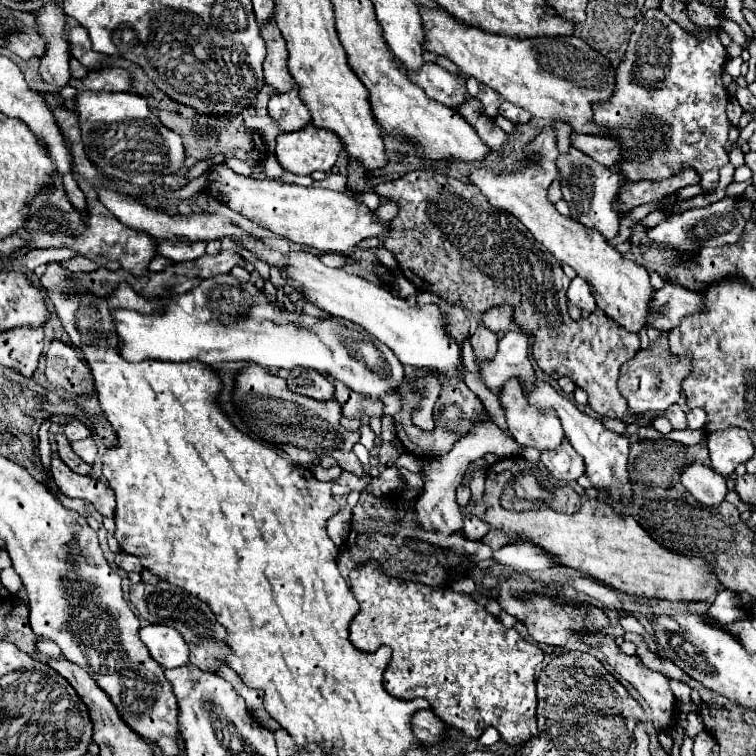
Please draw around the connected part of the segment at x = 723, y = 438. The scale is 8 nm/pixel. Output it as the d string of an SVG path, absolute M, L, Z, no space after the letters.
M725 429L709 433L707 437L711 467L721 475L731 475L739 463L753 457L755 445L745 429Z

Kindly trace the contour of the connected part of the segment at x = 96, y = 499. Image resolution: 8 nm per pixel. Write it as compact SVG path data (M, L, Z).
M55 451L51 455L51 475L53 475L53 481L59 485L59 489L67 497L77 497L77 499L85 499L85 501L93 503L97 507L97 511L103 513L105 517L113 517L113 513L115 513L113 491L103 481L91 479L87 475L77 475L57 455L59 453L55 453Z

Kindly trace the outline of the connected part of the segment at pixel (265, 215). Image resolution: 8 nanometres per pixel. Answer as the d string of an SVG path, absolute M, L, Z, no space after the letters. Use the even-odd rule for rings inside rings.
M227 165L213 167L209 181L219 183L219 199L233 211L269 227L273 233L291 239L293 243L313 247L319 253L347 253L367 237L383 237L389 233L389 223L383 223L375 211L347 193L289 185L271 179L243 177L231 171Z

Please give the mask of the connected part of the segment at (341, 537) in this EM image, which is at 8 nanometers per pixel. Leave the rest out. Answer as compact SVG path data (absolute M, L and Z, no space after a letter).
M349 505L341 507L339 513L335 513L335 517L331 517L331 521L327 521L327 527L329 527L329 537L337 545L343 545L349 535L349 529L351 529L351 507Z

